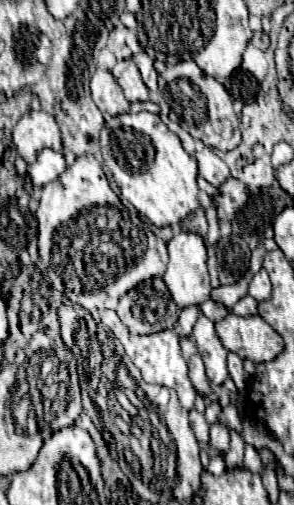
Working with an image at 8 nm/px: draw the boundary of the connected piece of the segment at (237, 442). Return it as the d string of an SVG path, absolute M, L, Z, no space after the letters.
M229 429L229 437L231 437L231 441L229 441L229 451L225 453L225 465L227 465L227 469L235 469L235 467L243 465L243 447L245 447L245 443L239 437L239 433L233 431L233 429Z

